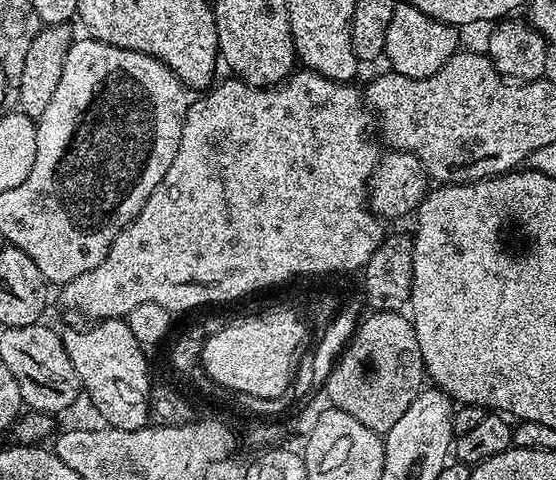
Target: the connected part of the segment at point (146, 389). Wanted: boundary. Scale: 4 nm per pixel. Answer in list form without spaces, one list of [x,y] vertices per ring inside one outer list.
[[[126,318],[100,319],[87,325],[84,331],[71,327],[62,332],[65,353],[77,369],[77,377],[85,395],[91,398],[97,414],[109,427],[136,431],[148,426],[153,415],[153,386],[147,368],[148,352],[133,337]]]

